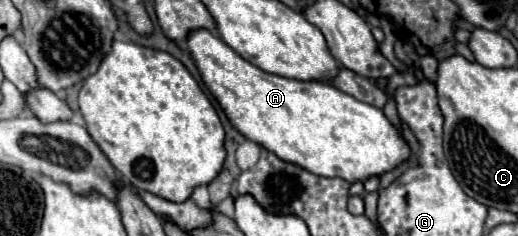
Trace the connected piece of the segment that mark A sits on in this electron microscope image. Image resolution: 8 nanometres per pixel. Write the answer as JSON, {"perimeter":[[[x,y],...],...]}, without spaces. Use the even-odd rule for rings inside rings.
{"perimeter":[[[205,28],[189,32],[185,44],[201,74],[203,84],[219,102],[219,106],[227,114],[233,128],[241,132],[245,138],[273,152],[277,158],[297,164],[317,176],[329,176],[329,178],[339,176],[351,184],[365,182],[369,176],[375,176],[375,174],[381,176],[383,172],[393,170],[397,164],[409,158],[409,146],[405,144],[401,132],[385,118],[381,108],[359,102],[353,96],[341,92],[339,88],[333,88],[333,84],[323,80],[303,82],[303,80],[269,74],[257,68],[255,64],[247,62],[239,54],[235,54],[217,34]]]}

